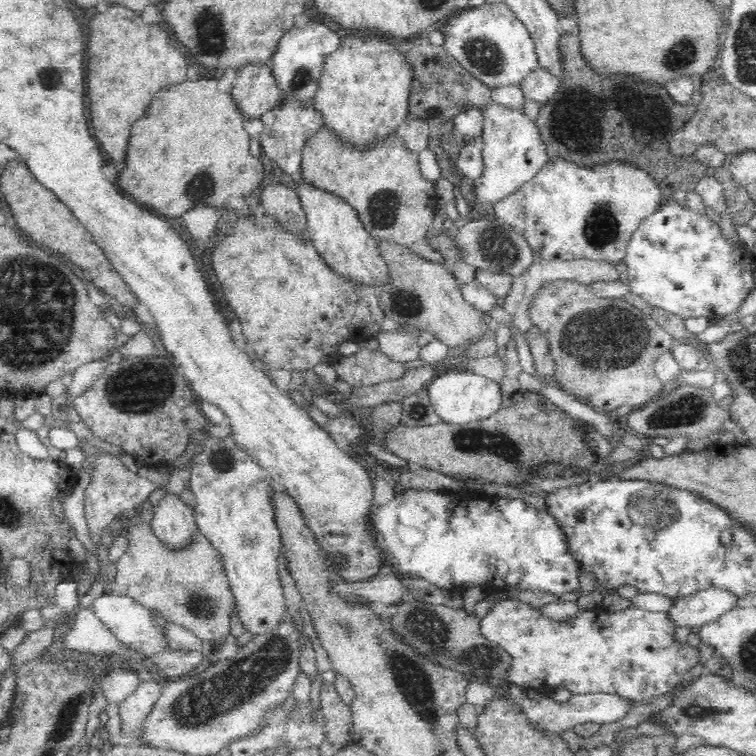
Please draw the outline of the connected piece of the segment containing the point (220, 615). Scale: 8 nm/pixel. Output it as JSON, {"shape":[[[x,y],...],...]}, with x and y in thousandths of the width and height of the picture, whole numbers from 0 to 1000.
{"shape":[[[187,679],[185,683],[175,683],[172,688],[161,681],[151,690],[156,709],[164,694],[169,693],[167,706],[172,721],[156,739],[153,775],[147,786],[175,791],[202,813],[212,813],[221,823],[253,833],[269,848],[302,841],[304,820],[307,816],[317,817],[317,813],[291,729],[286,729],[286,724],[265,705],[262,696],[249,724],[225,726],[204,708],[200,689],[193,693]]]}

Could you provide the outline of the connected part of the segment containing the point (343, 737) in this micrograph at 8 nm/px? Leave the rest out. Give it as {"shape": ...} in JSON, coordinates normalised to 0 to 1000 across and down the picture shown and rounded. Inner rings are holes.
{"shape":[[[427,903],[425,907],[423,943],[429,947],[431,980],[439,981],[450,992],[464,981],[466,942],[447,918],[442,903]]]}

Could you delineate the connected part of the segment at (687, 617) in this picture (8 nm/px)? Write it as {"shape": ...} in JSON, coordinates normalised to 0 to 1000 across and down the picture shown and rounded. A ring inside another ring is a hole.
{"shape":[[[937,778],[893,794],[886,813],[896,828],[927,829],[975,802],[978,790],[962,778]]]}

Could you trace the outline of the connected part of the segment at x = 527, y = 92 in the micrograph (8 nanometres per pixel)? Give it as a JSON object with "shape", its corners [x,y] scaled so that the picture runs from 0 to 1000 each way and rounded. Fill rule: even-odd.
{"shape":[[[713,85],[710,93],[690,103],[688,112],[694,130],[710,134],[714,140],[722,138],[735,124],[741,114],[741,102]]]}

